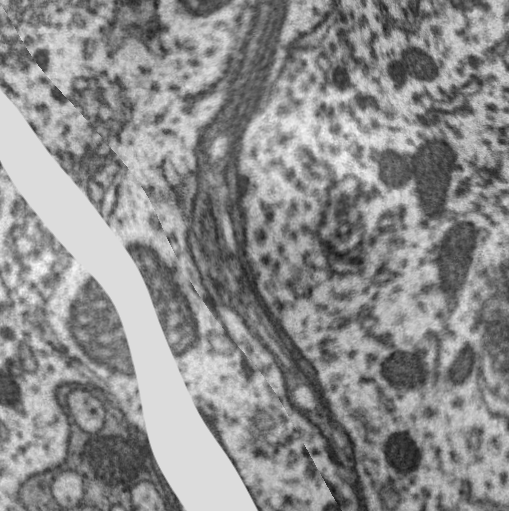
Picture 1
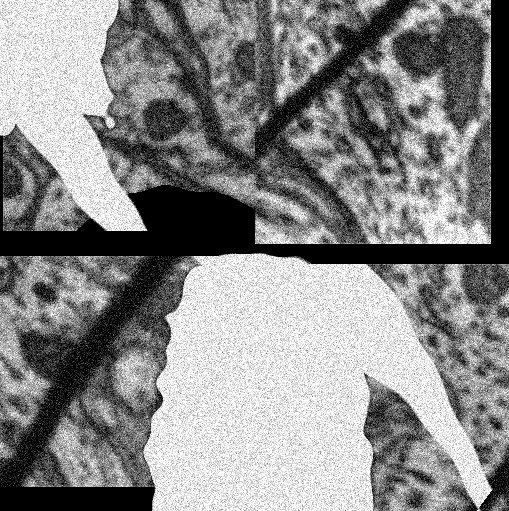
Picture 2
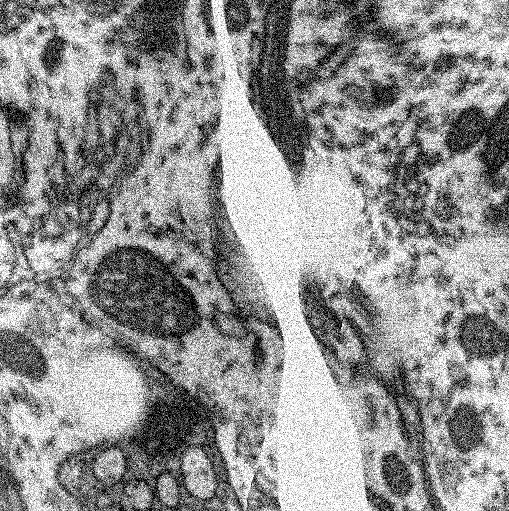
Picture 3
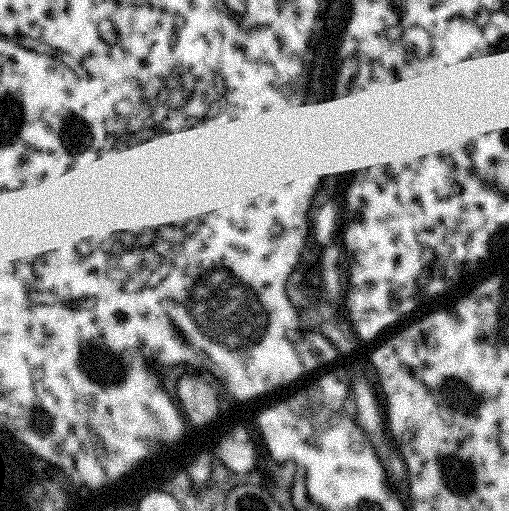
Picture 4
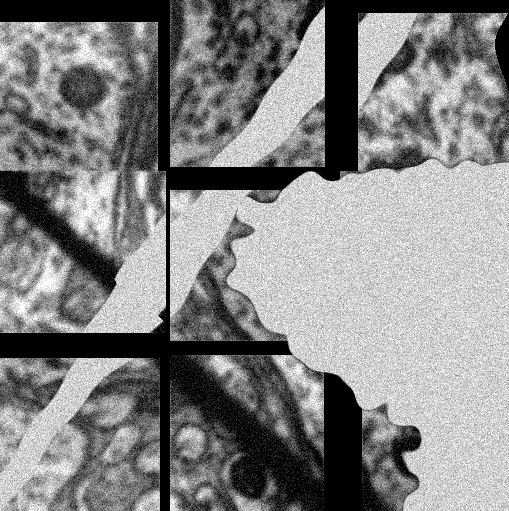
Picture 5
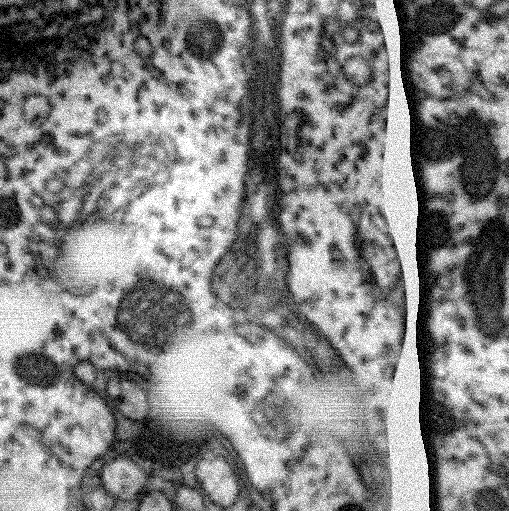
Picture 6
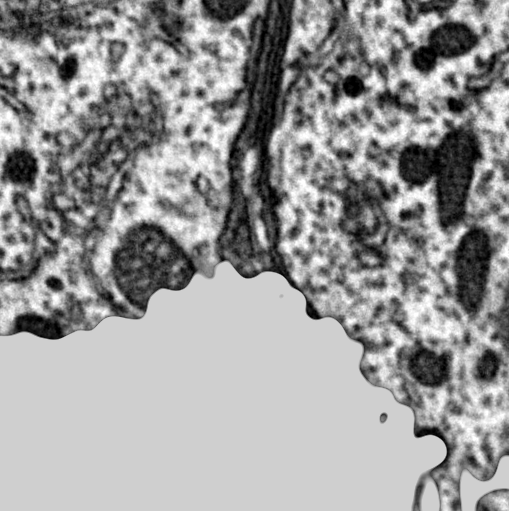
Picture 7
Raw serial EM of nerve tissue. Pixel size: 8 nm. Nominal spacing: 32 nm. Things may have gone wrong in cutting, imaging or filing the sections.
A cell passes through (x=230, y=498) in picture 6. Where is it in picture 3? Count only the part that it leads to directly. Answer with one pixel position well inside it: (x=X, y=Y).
(x=201, y=481)

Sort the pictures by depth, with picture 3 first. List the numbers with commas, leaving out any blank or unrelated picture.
3, 1, 7, 2, 4, 5, 6

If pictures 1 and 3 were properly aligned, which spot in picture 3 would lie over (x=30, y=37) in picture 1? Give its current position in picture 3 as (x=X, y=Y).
(x=43, y=25)

